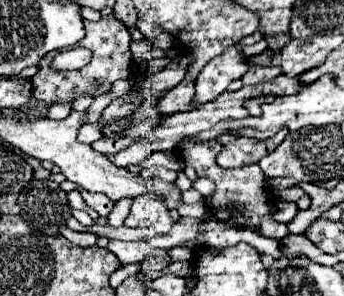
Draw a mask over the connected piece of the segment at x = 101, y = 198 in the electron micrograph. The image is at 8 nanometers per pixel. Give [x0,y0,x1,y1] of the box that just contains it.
[79,188,113,216]

